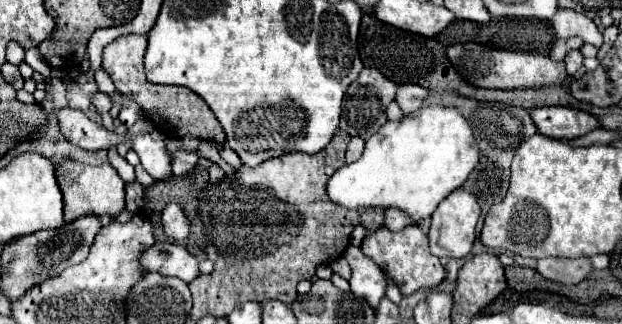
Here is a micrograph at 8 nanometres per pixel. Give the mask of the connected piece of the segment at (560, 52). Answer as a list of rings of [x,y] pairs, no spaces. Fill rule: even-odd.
[[[574,37],[574,39],[556,39],[556,43],[552,45],[552,51],[550,51],[550,57],[554,61],[562,61],[564,55],[570,51],[570,49],[578,49],[582,45],[582,39]]]

